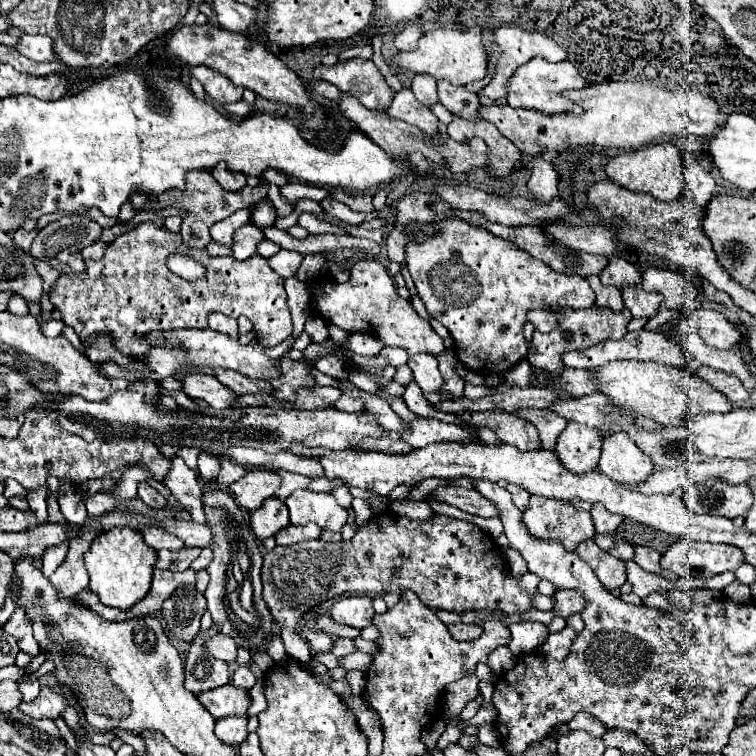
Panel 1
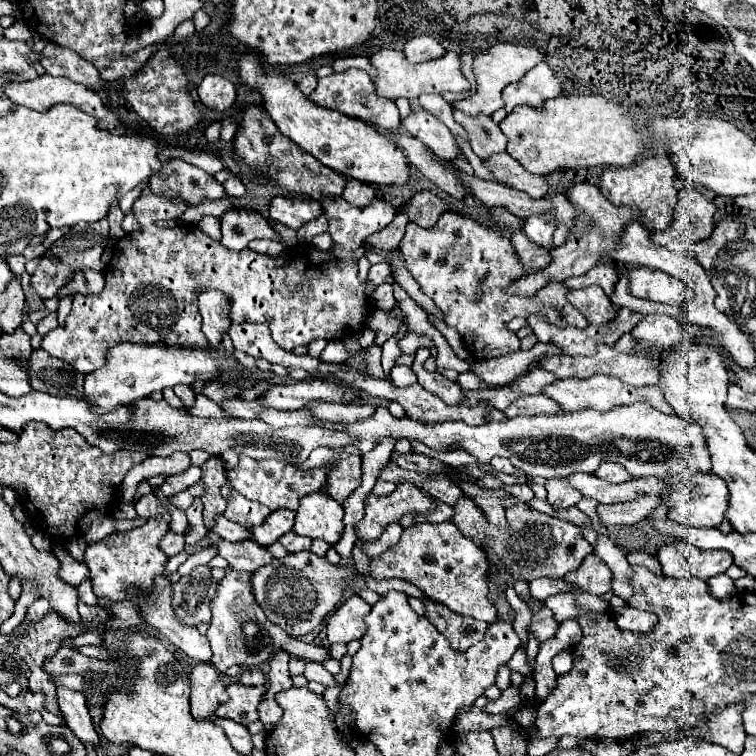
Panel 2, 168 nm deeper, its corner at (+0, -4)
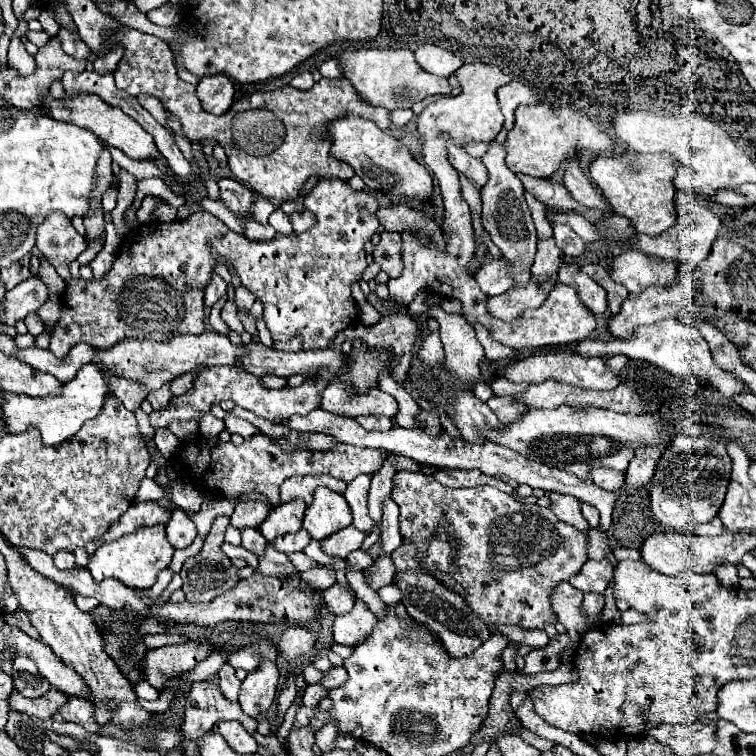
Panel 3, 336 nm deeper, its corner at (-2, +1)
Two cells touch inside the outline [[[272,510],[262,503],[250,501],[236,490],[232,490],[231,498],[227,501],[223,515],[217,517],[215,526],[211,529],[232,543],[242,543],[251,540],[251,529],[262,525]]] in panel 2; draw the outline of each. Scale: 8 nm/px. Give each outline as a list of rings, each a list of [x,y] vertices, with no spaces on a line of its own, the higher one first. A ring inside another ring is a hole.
[[[232,490],[231,498],[227,501],[226,510],[223,514],[229,521],[251,530],[255,526],[262,525],[270,513],[272,510],[266,505],[250,501],[240,495],[238,491]]]
[[[220,515],[215,521],[215,526],[211,529],[221,537],[221,540],[226,540],[232,543],[242,543],[242,541],[251,540],[251,530],[242,528],[242,525],[237,525],[226,516]]]

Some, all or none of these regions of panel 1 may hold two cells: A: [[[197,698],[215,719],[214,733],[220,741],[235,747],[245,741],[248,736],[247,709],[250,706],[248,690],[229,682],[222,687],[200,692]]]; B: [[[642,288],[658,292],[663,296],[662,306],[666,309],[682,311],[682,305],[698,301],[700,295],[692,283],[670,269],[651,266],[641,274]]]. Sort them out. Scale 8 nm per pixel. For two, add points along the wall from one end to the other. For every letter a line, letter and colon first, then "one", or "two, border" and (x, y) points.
A: two, border (246, 716), (229, 715), (219, 718), (215, 722)
B: one

